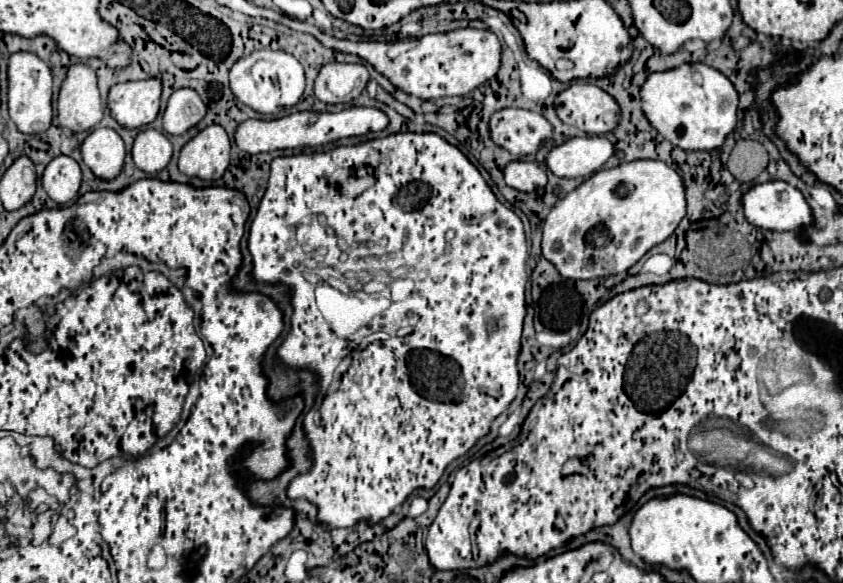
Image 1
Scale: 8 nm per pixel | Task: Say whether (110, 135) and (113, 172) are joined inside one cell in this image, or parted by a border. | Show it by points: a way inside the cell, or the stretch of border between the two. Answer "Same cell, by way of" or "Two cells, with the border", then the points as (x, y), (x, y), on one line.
Same cell, by way of (112, 153)

